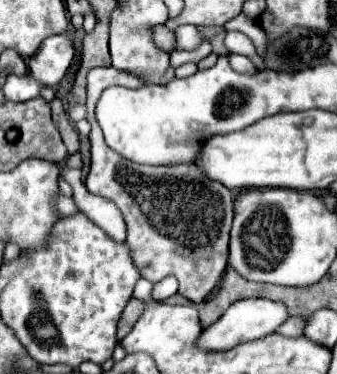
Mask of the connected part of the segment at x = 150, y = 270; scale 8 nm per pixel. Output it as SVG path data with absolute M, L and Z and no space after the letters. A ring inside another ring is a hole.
M113 66L95 68L87 76L87 120L91 122L91 170L85 180L85 186L89 192L99 194L103 198L109 198L117 204L117 208L123 212L127 222L127 244L131 248L133 262L139 266L143 278L151 282L159 282L165 276L175 276L179 280L179 294L189 296L191 302L205 302L209 294L219 284L225 268L227 268L227 248L229 248L229 230L233 222L233 196L231 192L213 180L203 180L203 174L193 164L177 164L177 166L141 166L137 162L129 162L127 158L121 158L115 150L109 150L109 146L103 140L103 132L95 120L95 104L101 96L101 92L115 84L135 84L135 88L143 86L141 78L135 74L125 74L123 70L117 70Z

